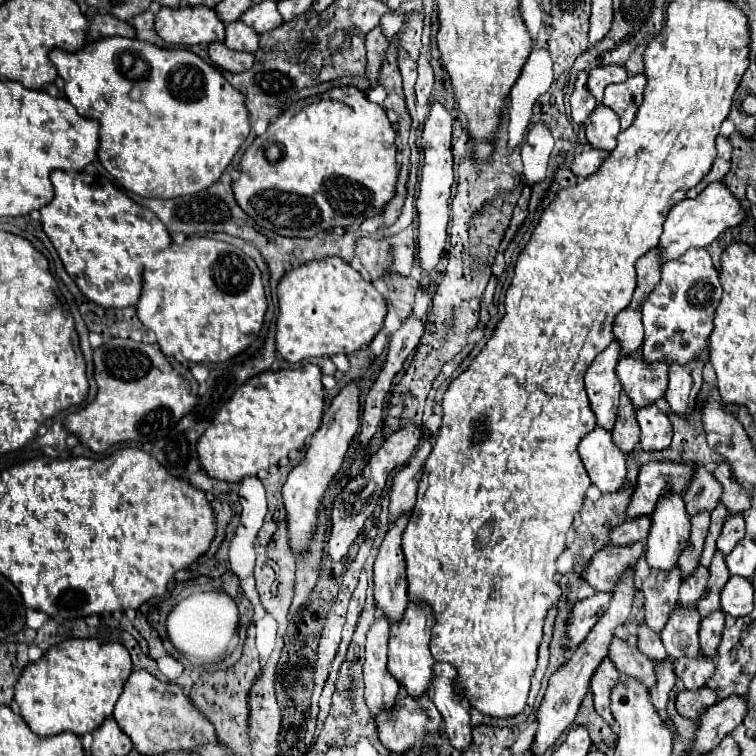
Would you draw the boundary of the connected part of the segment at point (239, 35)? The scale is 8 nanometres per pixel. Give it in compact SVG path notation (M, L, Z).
M241 21L225 25L225 45L233 51L249 51L255 53L259 47L259 35L253 27L247 27Z

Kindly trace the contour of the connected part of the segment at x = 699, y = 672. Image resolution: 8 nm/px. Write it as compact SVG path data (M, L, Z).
M701 655L701 657L683 657L675 661L675 675L683 689L699 689L715 671L715 659Z

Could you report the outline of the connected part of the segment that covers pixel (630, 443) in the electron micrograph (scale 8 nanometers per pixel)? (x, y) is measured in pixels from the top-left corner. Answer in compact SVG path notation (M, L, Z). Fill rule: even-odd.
M621 395L617 421L613 425L613 441L623 453L629 453L639 443L639 423L635 419L635 407L627 395Z

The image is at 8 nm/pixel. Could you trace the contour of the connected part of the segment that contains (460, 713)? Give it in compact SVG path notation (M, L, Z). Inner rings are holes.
M435 663L433 671L433 703L443 715L445 733L455 749L465 749L471 745L471 721L469 711L461 703L461 695L455 691L457 671L451 663Z

